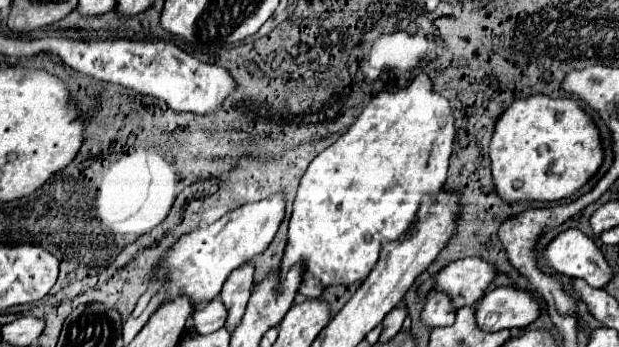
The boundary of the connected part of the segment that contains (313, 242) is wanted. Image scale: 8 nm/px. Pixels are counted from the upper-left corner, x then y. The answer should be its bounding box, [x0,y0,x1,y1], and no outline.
[280,74,454,286]

